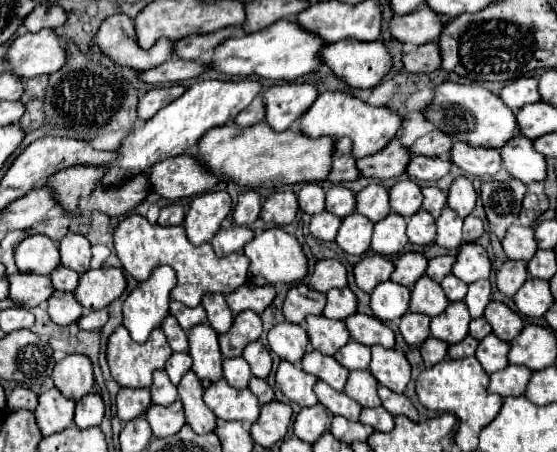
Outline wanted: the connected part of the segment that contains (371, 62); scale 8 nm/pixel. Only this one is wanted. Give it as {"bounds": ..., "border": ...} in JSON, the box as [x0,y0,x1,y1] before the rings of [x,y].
{"bounds":[320,39,392,89],"border":[[[344,39],[338,43],[326,43],[320,49],[320,59],[336,77],[340,77],[352,89],[370,89],[370,87],[378,85],[380,79],[390,71],[390,65],[392,65],[390,53],[382,41],[364,43],[364,41],[356,41],[356,39]]]}

